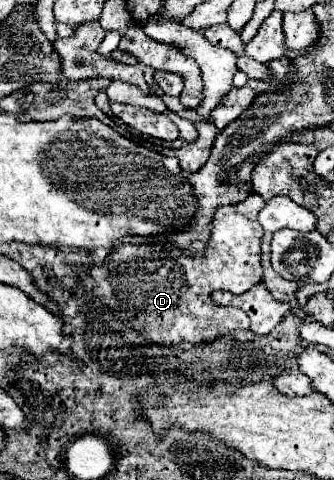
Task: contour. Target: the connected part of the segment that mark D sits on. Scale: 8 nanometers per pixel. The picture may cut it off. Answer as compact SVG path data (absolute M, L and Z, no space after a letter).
M250 194L246 200L234 206L216 208L214 232L212 232L212 238L208 240L208 250L204 254L186 256L186 254L180 254L176 246L170 246L168 242L160 242L160 240L150 244L140 244L140 246L122 244L116 248L116 252L110 254L110 262L106 262L102 268L94 266L90 270L90 278L84 282L86 290L92 290L94 296L102 296L102 302L110 310L120 310L122 318L128 320L128 326L138 332L144 332L146 340L152 344L190 348L192 344L198 344L202 340L214 340L230 330L248 328L250 320L246 312L242 312L240 308L222 308L210 300L210 294L214 290L228 290L234 294L242 294L260 282L262 226L258 224L256 214L260 212L262 204L264 204L262 196Z

